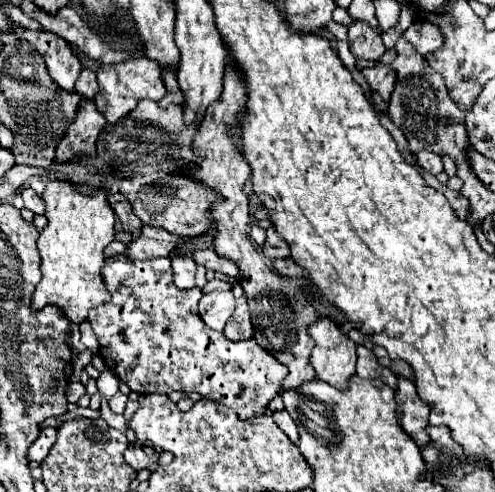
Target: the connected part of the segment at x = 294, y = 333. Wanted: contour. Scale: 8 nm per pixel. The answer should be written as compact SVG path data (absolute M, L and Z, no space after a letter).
M227 61L223 93L213 105L209 105L205 119L201 121L193 137L195 157L185 167L181 167L181 173L207 185L209 189L215 189L221 195L221 201L215 201L209 211L209 219L213 221L213 227L215 227L215 237L213 237L215 251L221 257L233 259L243 271L245 279L241 281L241 287L245 291L245 297L251 309L253 339L289 369L289 375L281 383L281 391L289 391L289 389L301 387L305 381L315 379L313 367L309 365L309 357L311 357L311 349L315 347L315 341L309 337L307 329L313 323L313 319L317 319L317 311L313 309L311 299L305 295L305 291L295 281L277 275L265 263L265 257L247 239L249 237L249 207L247 207L247 195L243 193L243 185L251 175L251 167L245 161L243 153L235 149L225 129L233 125L233 121L237 121L237 113L243 111L245 101L247 101L245 81L241 73Z

